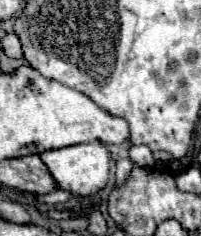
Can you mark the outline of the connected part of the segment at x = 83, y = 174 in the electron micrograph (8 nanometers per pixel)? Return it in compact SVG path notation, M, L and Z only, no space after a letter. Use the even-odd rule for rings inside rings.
M90 141L90 143L70 145L70 147L62 147L62 149L54 149L54 151L44 151L44 153L40 153L40 159L42 159L42 163L46 163L50 175L54 175L58 189L70 191L74 197L90 199L100 189L104 189L108 183L112 155L102 141Z

